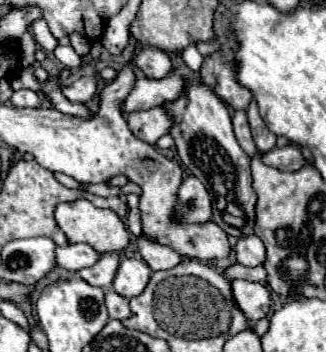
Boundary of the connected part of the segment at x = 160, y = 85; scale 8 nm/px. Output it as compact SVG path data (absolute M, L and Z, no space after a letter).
M169 75L165 79L137 79L133 91L123 103L123 109L127 113L139 111L139 109L151 109L161 107L165 103L177 101L187 87L187 79L181 75Z

